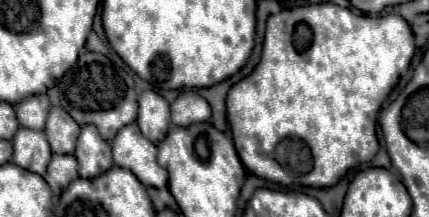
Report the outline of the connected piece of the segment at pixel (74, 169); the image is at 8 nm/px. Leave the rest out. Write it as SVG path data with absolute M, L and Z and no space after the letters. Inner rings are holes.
M54 154L50 164L48 164L48 174L62 186L66 188L72 180L78 178L78 162L72 154L66 156L58 156Z

